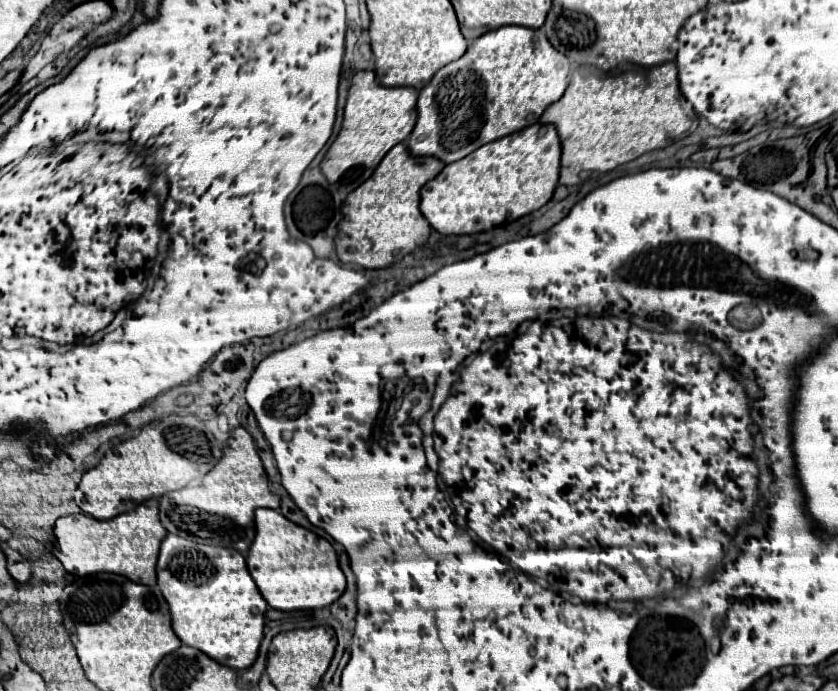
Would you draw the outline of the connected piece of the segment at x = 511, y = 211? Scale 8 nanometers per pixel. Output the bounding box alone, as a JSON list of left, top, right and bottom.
[422,123,560,235]

